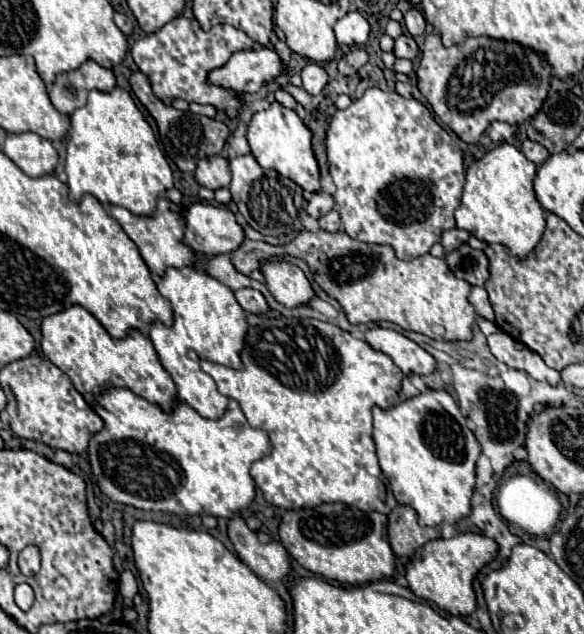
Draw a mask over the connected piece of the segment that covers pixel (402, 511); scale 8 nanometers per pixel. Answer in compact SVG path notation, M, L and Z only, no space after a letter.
M409 505L393 507L393 511L387 517L389 517L387 521L389 545L397 557L409 557L429 539L439 537L435 527L421 527L417 523L417 513Z

